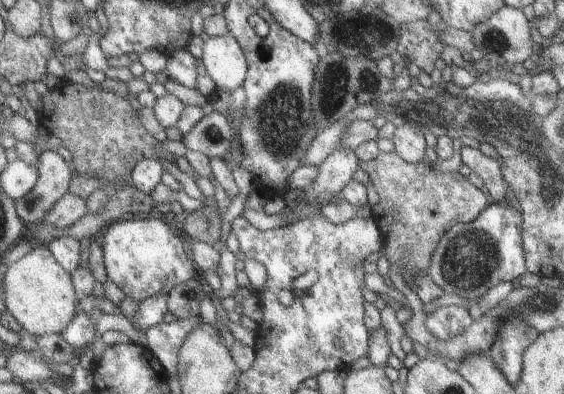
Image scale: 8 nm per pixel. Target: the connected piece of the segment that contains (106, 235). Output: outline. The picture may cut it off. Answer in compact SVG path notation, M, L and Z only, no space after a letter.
M145 217L113 221L100 232L102 262L107 277L124 295L140 302L155 294L165 294L177 284L196 274L196 268L187 257L181 233L168 226L166 219Z

